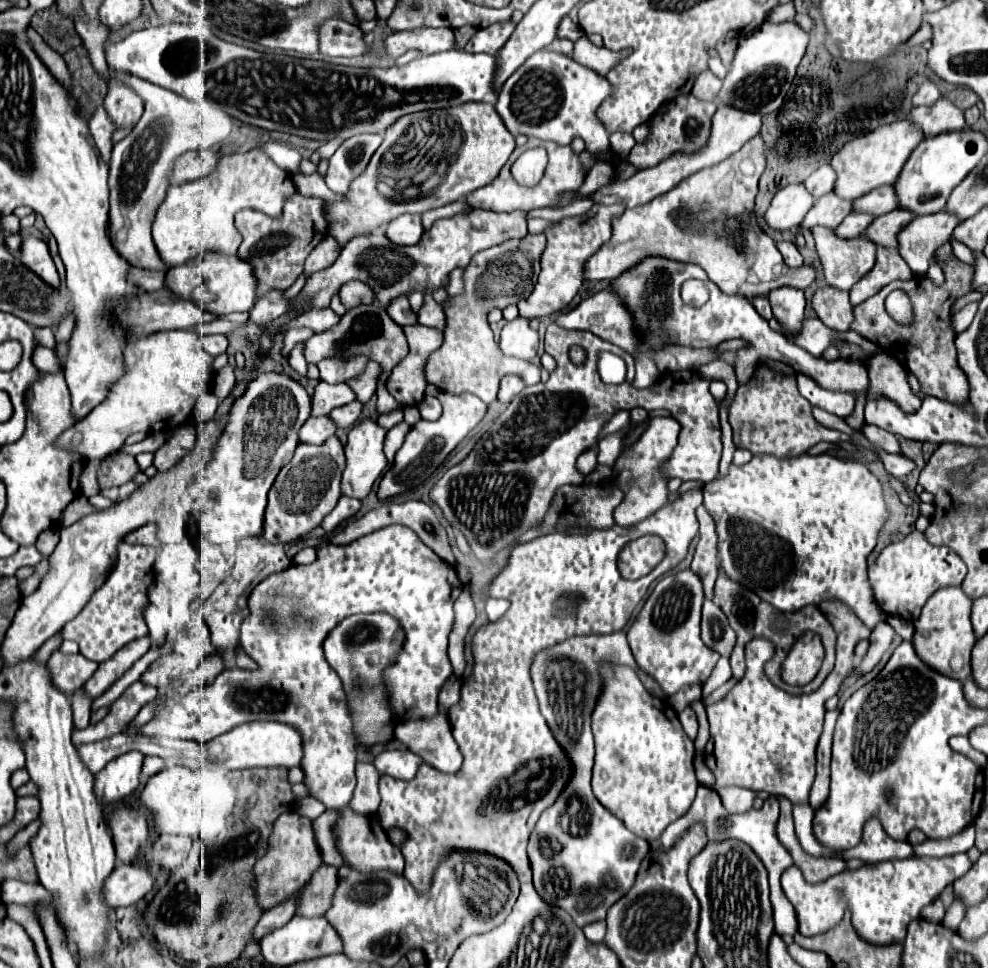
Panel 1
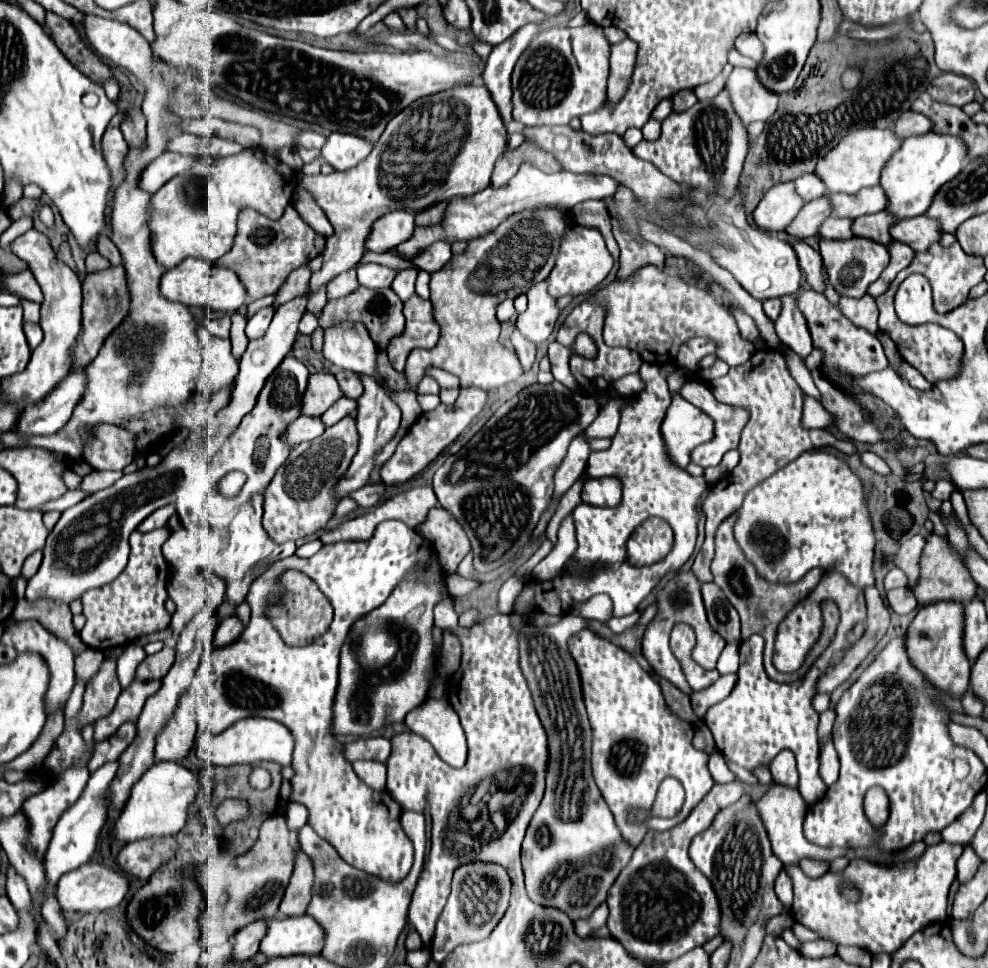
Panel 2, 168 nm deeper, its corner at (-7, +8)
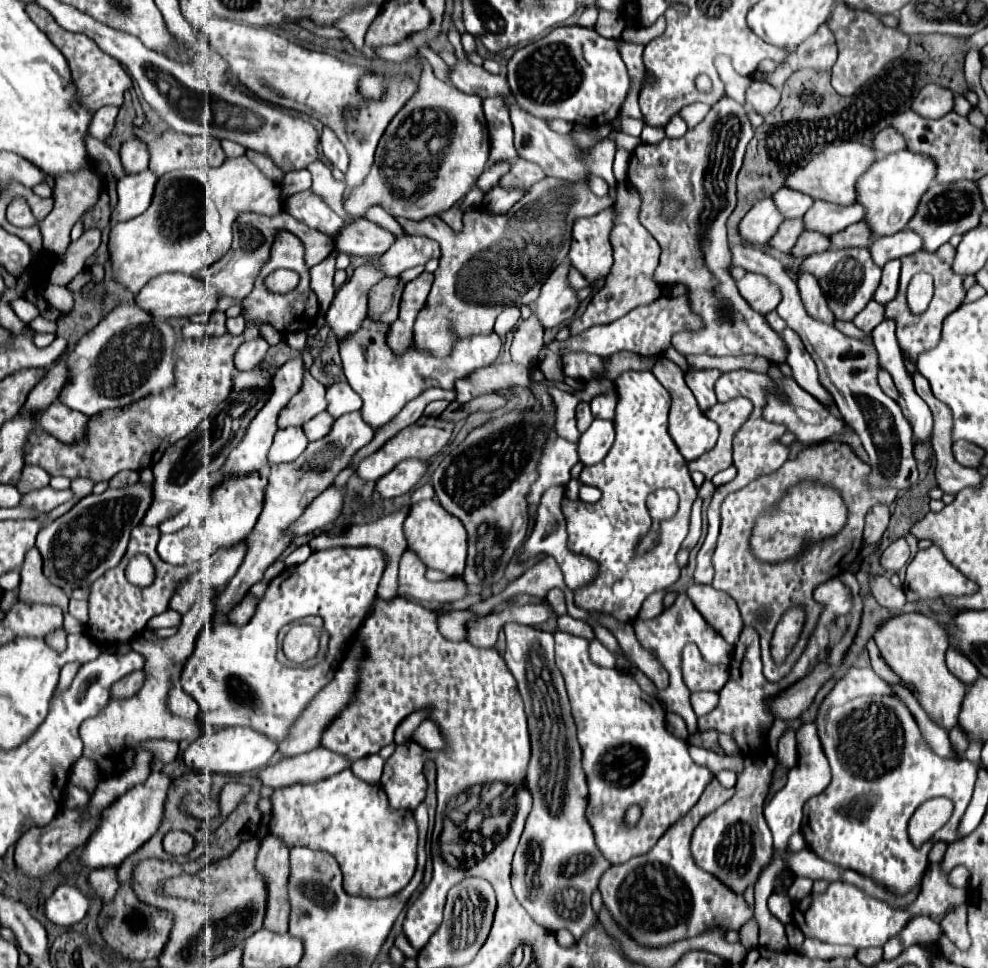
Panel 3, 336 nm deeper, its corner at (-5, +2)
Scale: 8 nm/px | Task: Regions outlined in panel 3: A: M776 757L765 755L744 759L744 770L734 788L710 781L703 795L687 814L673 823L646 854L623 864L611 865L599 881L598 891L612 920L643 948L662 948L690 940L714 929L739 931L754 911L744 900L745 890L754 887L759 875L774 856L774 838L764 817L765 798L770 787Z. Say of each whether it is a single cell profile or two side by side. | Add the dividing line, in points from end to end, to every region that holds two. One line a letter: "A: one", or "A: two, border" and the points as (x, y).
A: two, border (734, 786), (730, 798), (696, 825), (689, 851), (698, 867), (735, 893), (743, 895)

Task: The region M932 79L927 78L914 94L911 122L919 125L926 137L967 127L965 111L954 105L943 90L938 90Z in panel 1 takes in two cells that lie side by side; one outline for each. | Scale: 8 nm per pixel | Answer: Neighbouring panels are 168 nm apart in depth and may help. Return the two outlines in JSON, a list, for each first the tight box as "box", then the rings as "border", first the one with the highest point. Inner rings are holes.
[{"box":[912,78,943,107],"border":[[[927,78],[916,91],[912,99],[913,107],[932,106],[943,96],[943,90],[938,90],[938,86],[932,82],[932,79],[934,78]]]},{"box":[909,93,967,137],"border":[[[946,93],[932,106],[913,107],[909,119],[920,126],[926,137],[967,127],[965,111],[954,105]]]}]

